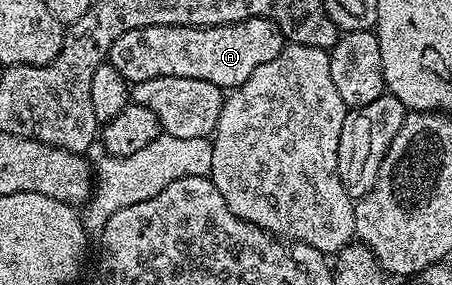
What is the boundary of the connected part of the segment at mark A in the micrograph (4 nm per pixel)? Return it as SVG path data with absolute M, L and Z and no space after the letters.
M268 19L220 27L142 27L129 29L113 41L109 62L131 85L153 77L197 77L197 81L213 81L218 87L234 89L249 81L253 69L273 61L284 45L281 29Z

